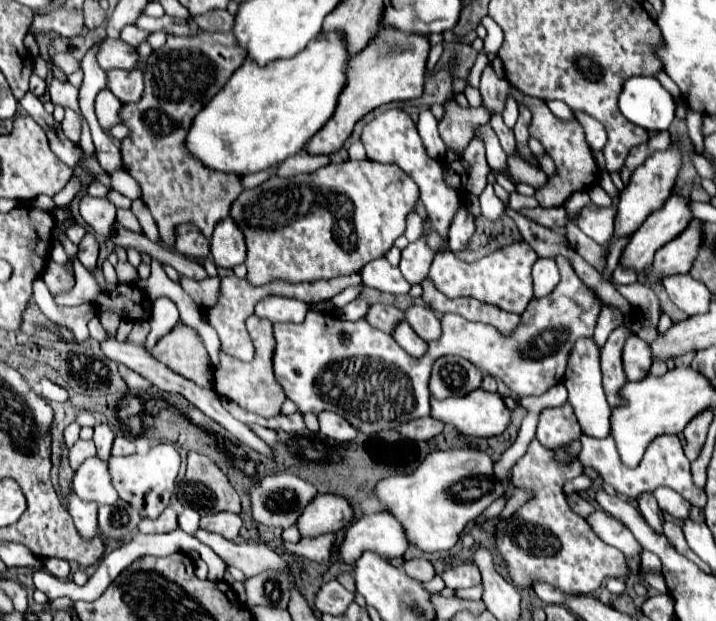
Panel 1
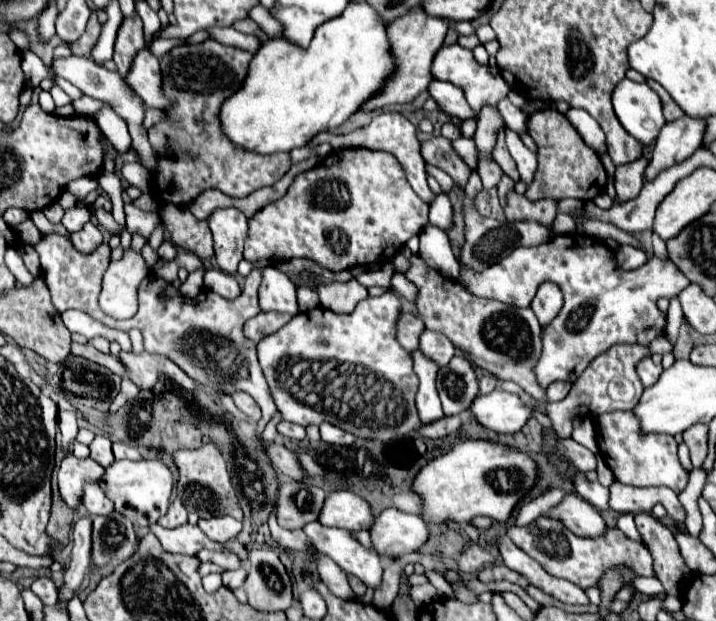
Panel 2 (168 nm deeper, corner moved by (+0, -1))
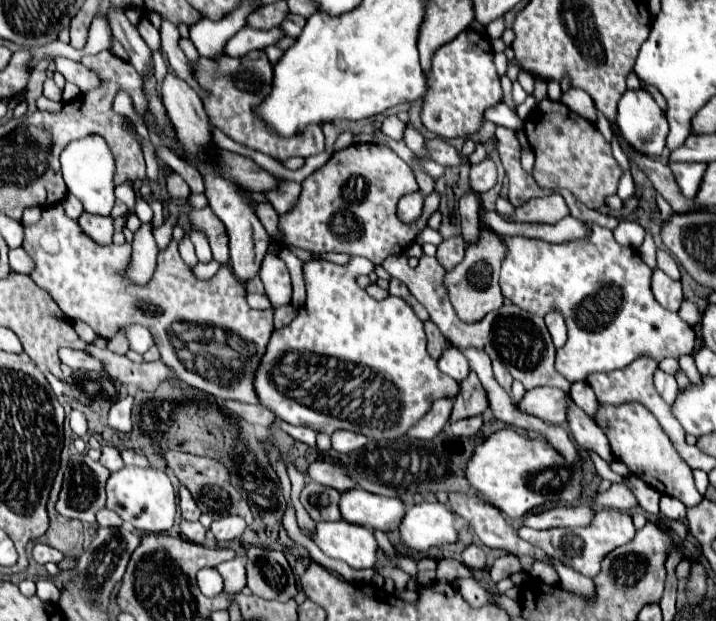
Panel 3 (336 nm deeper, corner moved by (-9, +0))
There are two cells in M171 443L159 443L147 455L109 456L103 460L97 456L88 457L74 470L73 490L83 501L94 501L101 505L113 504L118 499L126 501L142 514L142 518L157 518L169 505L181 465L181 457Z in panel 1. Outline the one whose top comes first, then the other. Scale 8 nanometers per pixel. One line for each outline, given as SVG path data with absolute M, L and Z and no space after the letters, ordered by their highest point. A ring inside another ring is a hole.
M159 443L147 455L109 456L108 465L113 488L121 500L135 507L142 518L157 518L169 505L181 465L181 457L171 443Z
M97 456L88 457L74 470L73 490L83 501L101 505L113 504L120 499L113 488L108 460Z

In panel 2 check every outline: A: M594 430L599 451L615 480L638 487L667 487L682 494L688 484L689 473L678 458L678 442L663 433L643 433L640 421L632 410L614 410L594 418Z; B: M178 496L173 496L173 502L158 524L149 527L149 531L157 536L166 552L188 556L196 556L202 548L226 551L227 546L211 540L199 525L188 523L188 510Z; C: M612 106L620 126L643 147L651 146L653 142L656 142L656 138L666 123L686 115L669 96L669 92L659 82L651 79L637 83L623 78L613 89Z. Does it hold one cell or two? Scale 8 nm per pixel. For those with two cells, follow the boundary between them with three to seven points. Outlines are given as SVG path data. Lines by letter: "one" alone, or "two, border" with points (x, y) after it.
A: one
B: two, border (158, 523), (165, 527), (176, 527), (185, 522), (187, 523)
C: two, border (646, 81), (661, 102), (662, 114), (666, 122)

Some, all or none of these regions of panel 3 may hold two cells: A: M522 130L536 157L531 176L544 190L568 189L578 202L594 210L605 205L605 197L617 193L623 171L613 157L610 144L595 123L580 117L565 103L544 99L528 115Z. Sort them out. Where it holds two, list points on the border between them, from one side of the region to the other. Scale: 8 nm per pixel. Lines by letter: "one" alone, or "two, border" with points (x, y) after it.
A: one

